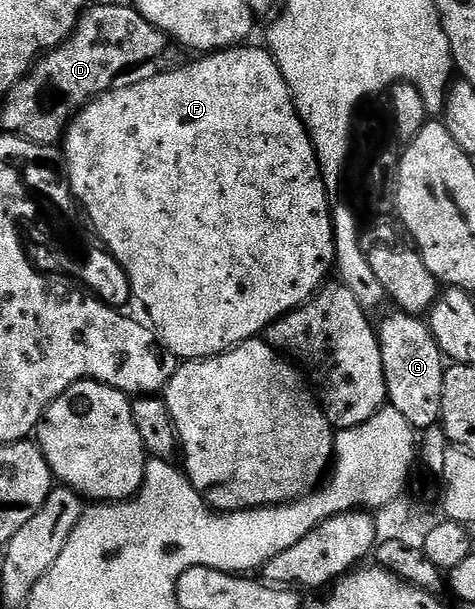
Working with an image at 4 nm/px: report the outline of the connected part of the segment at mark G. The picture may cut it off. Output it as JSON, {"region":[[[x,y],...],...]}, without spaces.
{"region":[[[400,310],[393,312],[377,328],[380,354],[383,360],[386,399],[391,406],[396,408],[397,412],[402,413],[403,418],[411,424],[414,431],[423,432],[440,423],[443,380],[447,369],[445,357],[424,319]]]}

